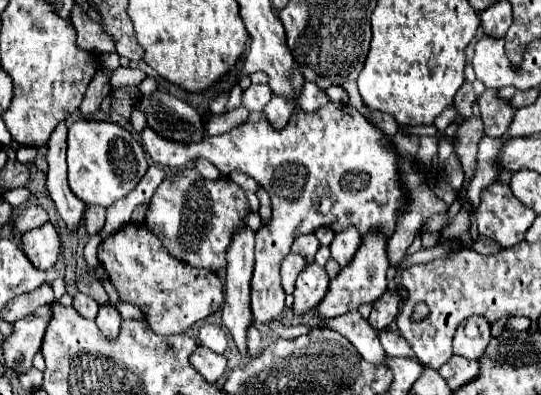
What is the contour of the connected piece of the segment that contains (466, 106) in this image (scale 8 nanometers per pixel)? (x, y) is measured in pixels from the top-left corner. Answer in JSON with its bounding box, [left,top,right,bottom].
[454,81,476,119]

